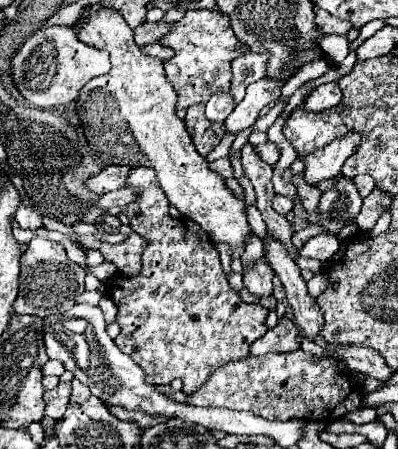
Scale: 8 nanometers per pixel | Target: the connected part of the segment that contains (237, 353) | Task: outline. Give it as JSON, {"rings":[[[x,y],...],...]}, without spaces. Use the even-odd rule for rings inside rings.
{"rings":[[[142,166],[137,167],[136,172],[136,174],[129,174],[127,186],[133,186],[133,188],[141,190],[141,194],[139,194],[139,198],[137,198],[133,204],[125,206],[125,214],[127,214],[129,220],[131,220],[131,230],[135,230],[137,234],[145,236],[149,244],[147,244],[147,248],[145,248],[145,252],[143,252],[143,270],[141,270],[139,276],[135,276],[135,278],[113,276],[113,278],[107,280],[107,286],[109,286],[109,288],[107,288],[107,294],[109,294],[111,300],[117,304],[117,310],[119,310],[119,312],[117,312],[117,324],[121,326],[121,334],[115,338],[115,344],[117,344],[117,348],[121,348],[121,352],[125,352],[137,366],[141,366],[141,368],[145,370],[145,382],[171,384],[175,378],[179,378],[179,380],[183,382],[183,386],[185,386],[185,394],[191,394],[191,392],[195,392],[201,384],[205,384],[205,380],[209,378],[209,374],[213,374],[213,370],[217,370],[217,368],[223,366],[225,362],[231,362],[231,360],[237,360],[237,358],[245,358],[245,356],[249,354],[249,346],[251,346],[257,338],[261,338],[261,336],[267,332],[265,320],[267,320],[269,310],[263,308],[261,304],[245,304],[245,302],[239,298],[239,294],[237,294],[237,292],[231,288],[231,284],[227,282],[227,276],[225,276],[225,272],[223,272],[223,268],[221,268],[221,262],[219,262],[219,252],[215,250],[215,246],[213,246],[213,242],[209,240],[209,236],[201,230],[201,226],[191,224],[191,222],[185,220],[185,218],[171,218],[171,216],[169,216],[169,212],[167,212],[167,198],[165,198],[164,191],[159,185],[156,172],[151,168]]]}

